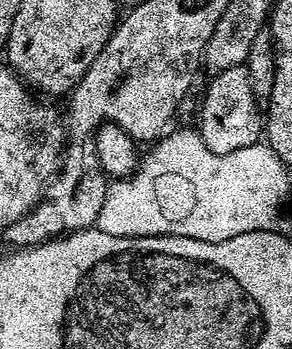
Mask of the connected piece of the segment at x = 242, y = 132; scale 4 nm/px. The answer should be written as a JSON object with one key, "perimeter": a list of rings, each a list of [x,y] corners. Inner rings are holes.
{"perimeter":[[[247,65],[226,68],[221,74],[211,75],[208,87],[204,90],[204,99],[200,102],[200,130],[198,136],[204,145],[209,146],[214,154],[235,154],[238,148],[255,146],[262,138],[262,110],[258,107],[258,99],[252,91],[251,78]]]}

